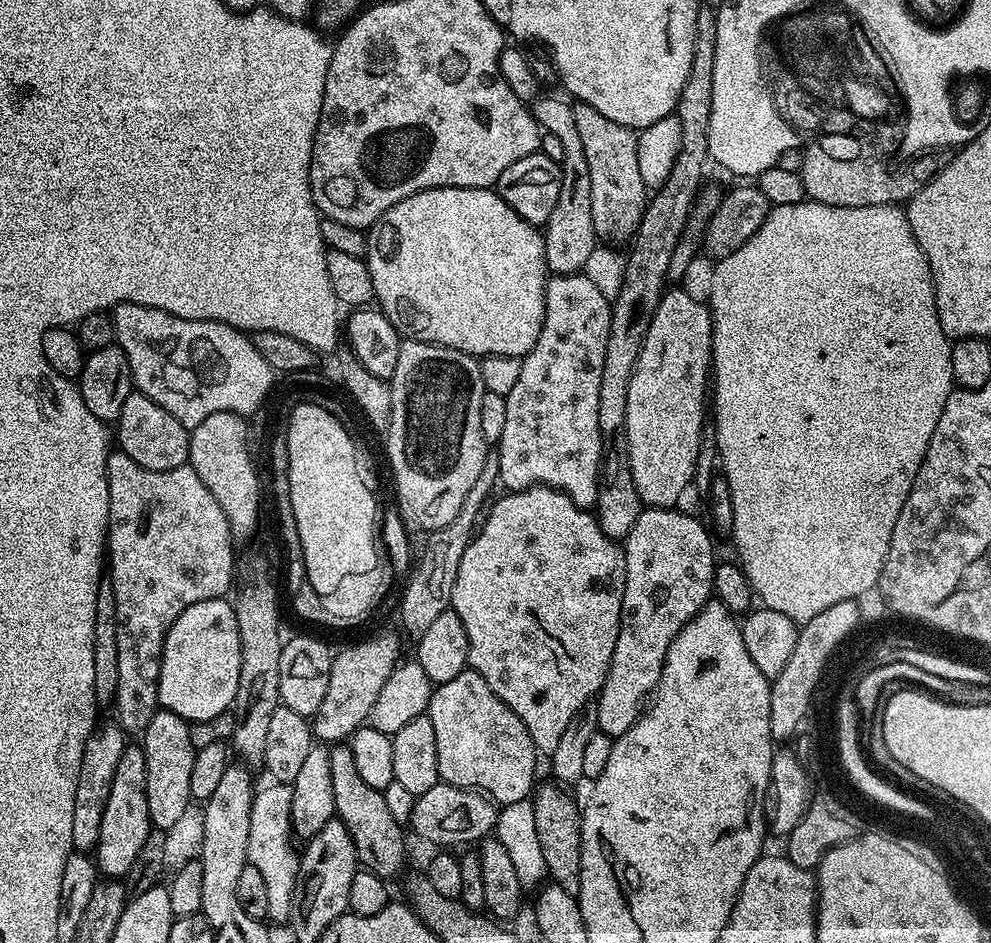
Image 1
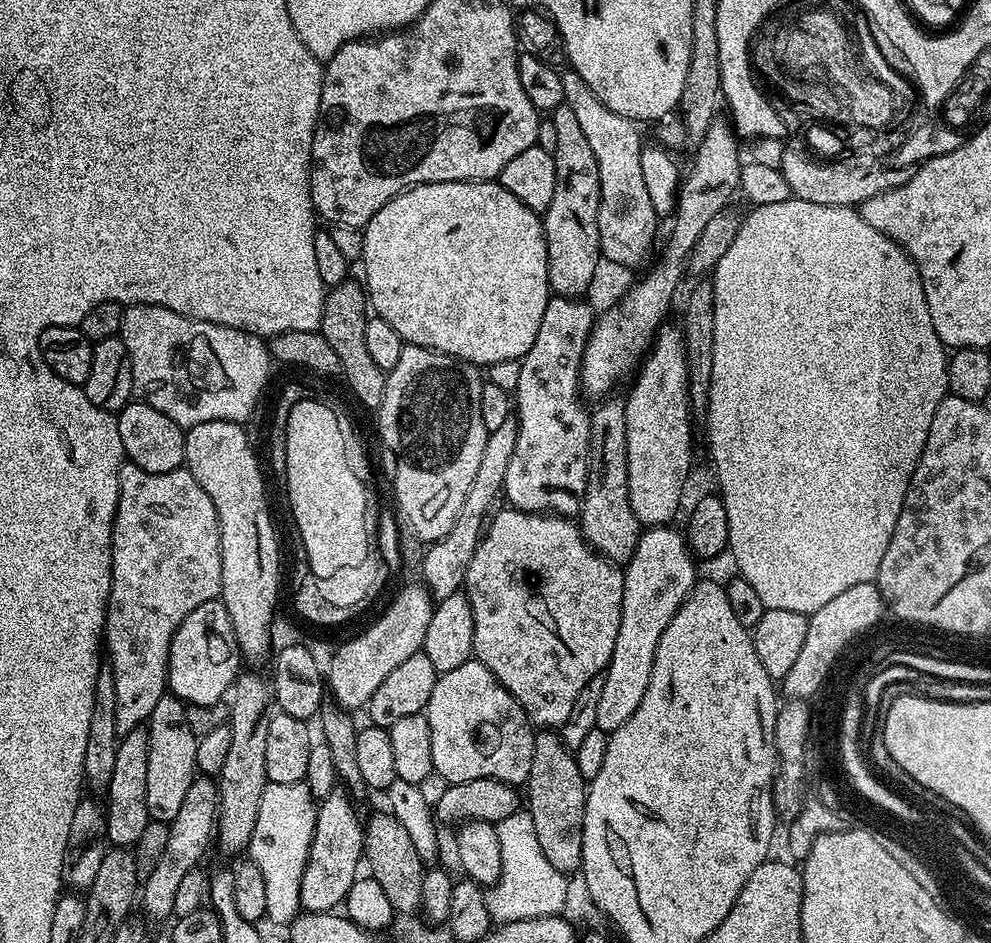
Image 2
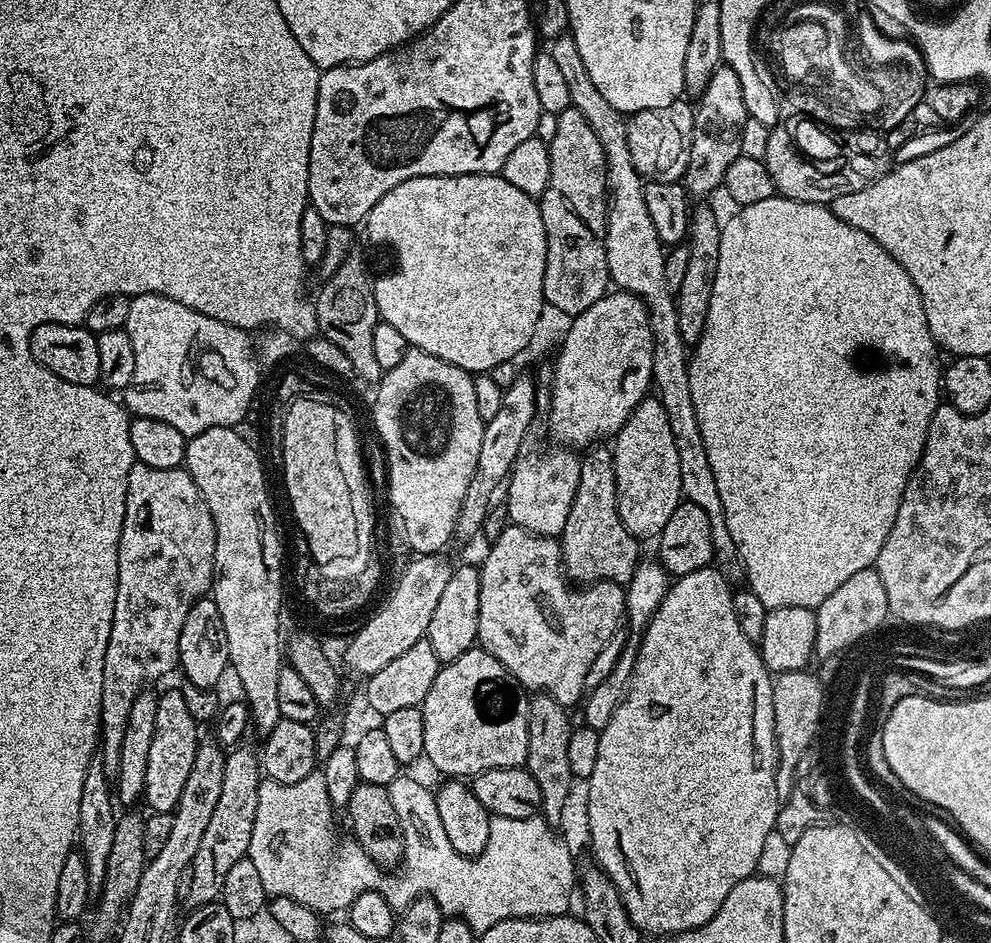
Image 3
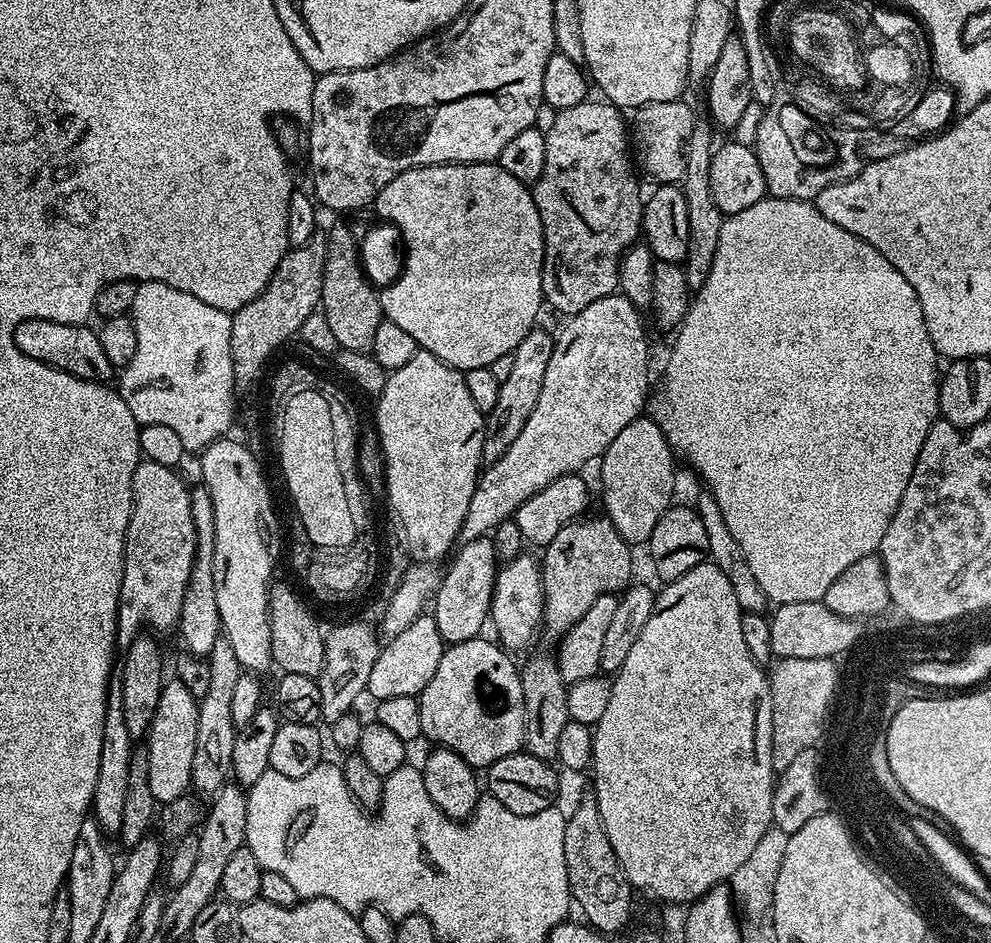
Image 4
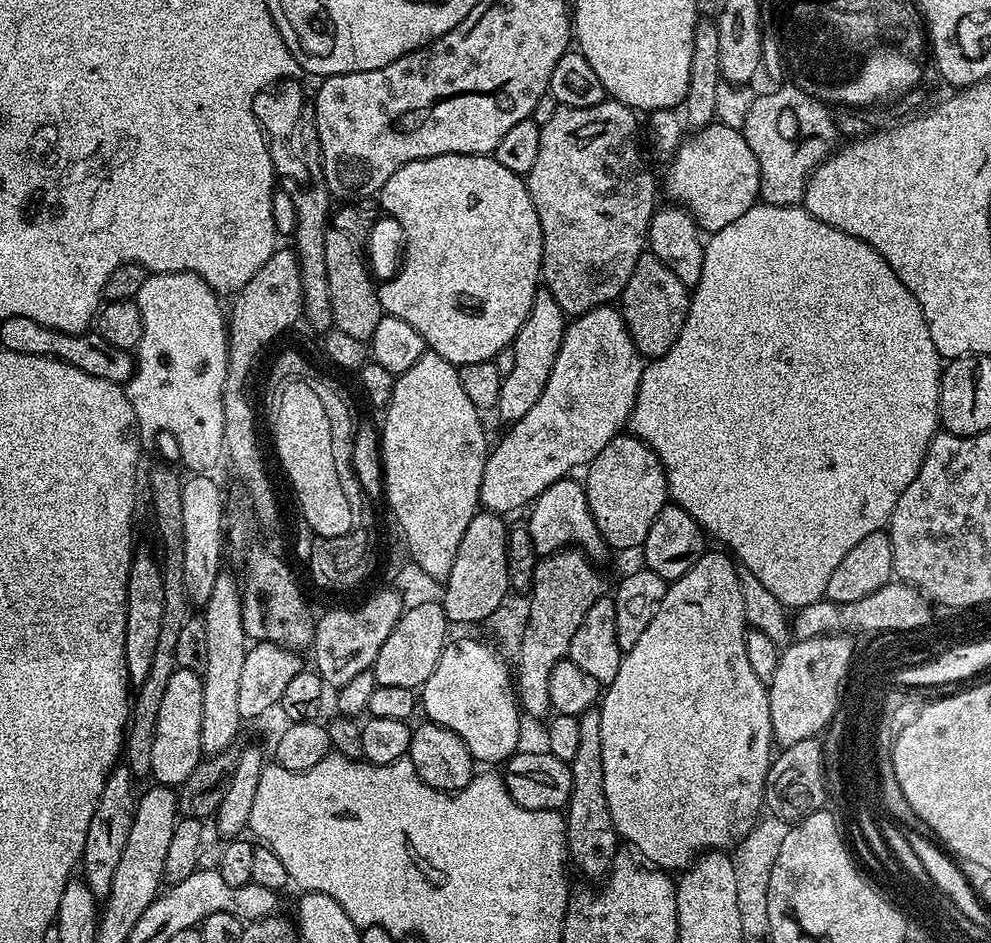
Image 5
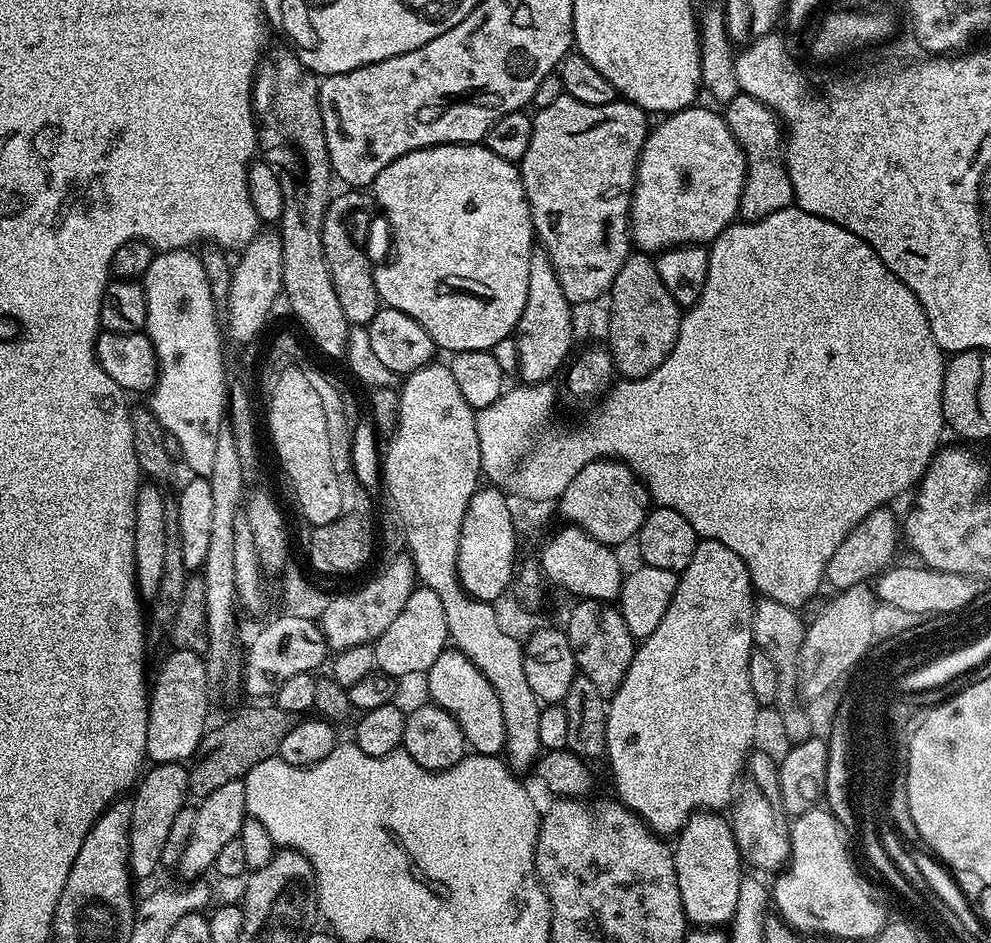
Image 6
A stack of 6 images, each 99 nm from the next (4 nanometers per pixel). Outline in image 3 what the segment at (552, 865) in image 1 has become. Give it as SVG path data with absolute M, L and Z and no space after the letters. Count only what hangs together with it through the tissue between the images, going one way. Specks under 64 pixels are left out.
M547 694L535 695L528 705L527 716L527 762L525 769L538 783L541 813L549 823L556 824L561 818L570 794L570 784L574 782L567 747L574 727L568 718L565 705L558 703Z

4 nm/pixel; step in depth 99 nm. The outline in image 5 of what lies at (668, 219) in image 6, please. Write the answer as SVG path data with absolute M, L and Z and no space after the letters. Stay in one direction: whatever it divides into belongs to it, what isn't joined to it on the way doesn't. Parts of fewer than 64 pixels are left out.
M713 122L704 128L685 135L677 146L675 152L671 153L672 165L668 168L664 180L662 176L662 188L669 192L671 199L680 207L688 209L692 217L705 233L711 234L722 230L722 226L730 226L730 222L742 218L746 210L750 210L760 200L760 167L758 158L754 158L754 150L746 146L746 138L743 131L731 128L719 122Z

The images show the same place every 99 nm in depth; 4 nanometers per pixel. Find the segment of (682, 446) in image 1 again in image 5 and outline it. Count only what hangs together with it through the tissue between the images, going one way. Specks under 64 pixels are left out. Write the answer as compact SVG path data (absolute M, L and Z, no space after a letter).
M631 434L615 436L587 465L586 491L594 522L609 549L636 548L643 545L654 518L669 503L668 479L658 454L646 441Z

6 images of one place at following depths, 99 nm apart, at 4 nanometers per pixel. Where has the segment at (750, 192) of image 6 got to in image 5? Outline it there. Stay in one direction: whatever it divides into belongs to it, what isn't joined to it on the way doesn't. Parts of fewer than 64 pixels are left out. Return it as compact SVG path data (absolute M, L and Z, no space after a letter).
M776 89L773 93L762 94L753 101L747 111L742 129L746 146L750 146L750 150L754 150L754 158L758 158L760 200L774 206L796 206L803 201L808 180L815 169L813 161L820 159L825 148L828 148L828 144L804 146L808 130L788 128L788 102L790 92Z

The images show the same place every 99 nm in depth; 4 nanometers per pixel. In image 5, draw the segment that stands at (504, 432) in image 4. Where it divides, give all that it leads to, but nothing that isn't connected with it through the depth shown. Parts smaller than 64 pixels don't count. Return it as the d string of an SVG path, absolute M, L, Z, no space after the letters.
M547 290L537 291L534 302L530 306L530 314L526 322L518 330L510 347L514 354L514 367L510 374L503 376L502 390L498 394L498 402L494 409L507 422L515 422L526 414L542 398L542 390L546 390L546 378L550 378L550 370L554 370L554 358L558 358L558 350L562 346L562 338L566 327L566 313L558 302L554 302L554 294Z

